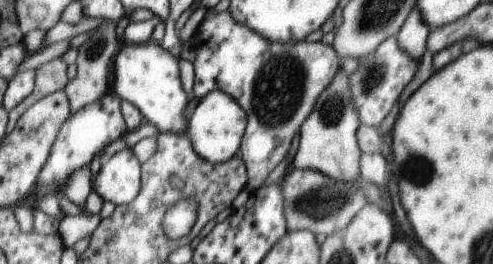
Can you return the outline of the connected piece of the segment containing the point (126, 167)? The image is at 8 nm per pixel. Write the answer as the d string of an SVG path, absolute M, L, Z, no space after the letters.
M123 149L101 164L92 190L116 206L129 204L142 189L143 165L132 149Z

